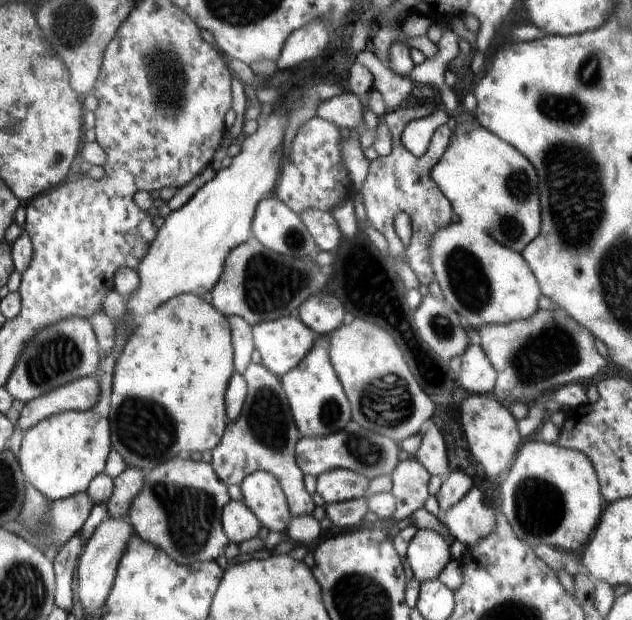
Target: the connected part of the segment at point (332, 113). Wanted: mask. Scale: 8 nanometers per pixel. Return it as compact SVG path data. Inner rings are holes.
M351 91L329 100L322 100L317 107L316 115L335 123L340 128L348 127L351 131L355 131L362 149L373 145L377 129L366 126L363 118L363 105L358 96Z

